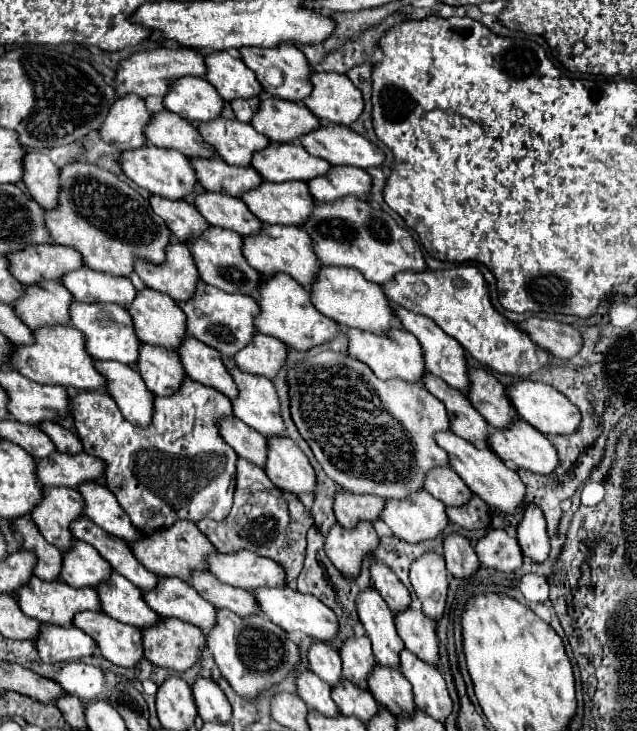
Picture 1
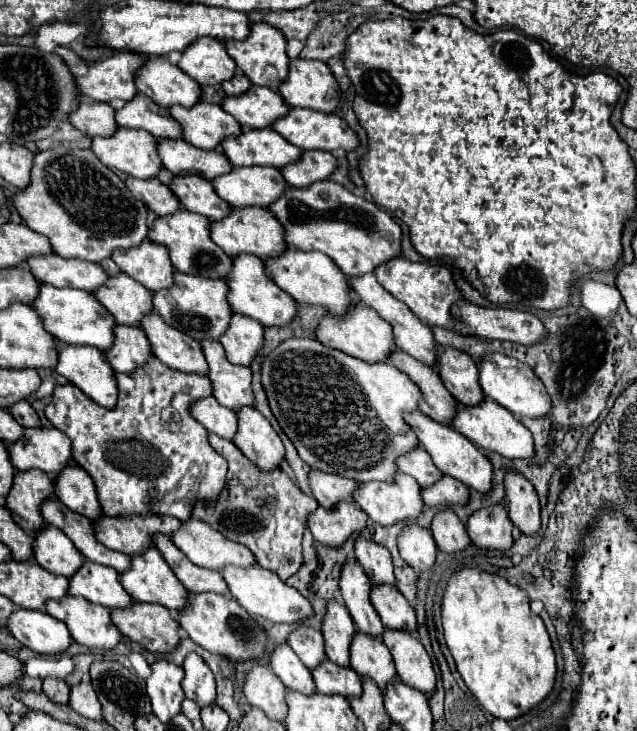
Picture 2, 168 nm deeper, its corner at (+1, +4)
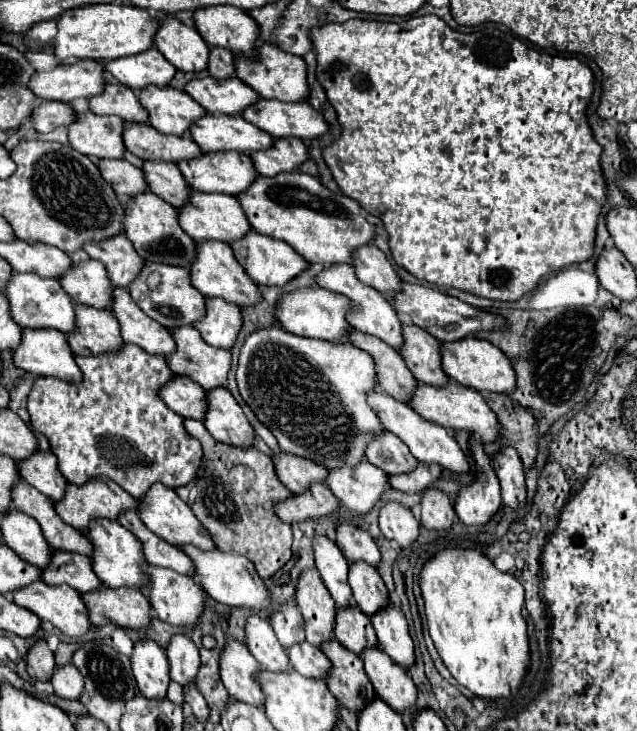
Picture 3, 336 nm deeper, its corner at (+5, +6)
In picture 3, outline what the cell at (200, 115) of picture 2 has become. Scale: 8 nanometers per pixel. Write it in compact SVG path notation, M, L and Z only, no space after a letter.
M148 85L146 89L138 89L134 93L136 93L140 105L148 113L148 125L160 133L166 133L166 135L184 135L198 115L206 115L206 111L194 99L190 99L188 93L178 91L174 87L160 89L158 85Z

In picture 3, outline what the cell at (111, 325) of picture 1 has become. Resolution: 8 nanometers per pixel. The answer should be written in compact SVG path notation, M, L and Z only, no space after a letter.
M12 273L4 287L4 295L10 305L10 315L14 321L18 321L20 327L50 327L62 333L74 329L74 303L70 297L66 297L66 293L62 293L62 287L56 279L42 279L34 273Z

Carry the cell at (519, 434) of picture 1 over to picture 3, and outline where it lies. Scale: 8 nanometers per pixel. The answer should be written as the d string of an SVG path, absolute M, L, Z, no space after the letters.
M450 381L448 385L440 385L440 387L418 383L408 405L418 415L422 415L428 421L442 425L444 429L452 429L452 431L454 429L466 429L472 435L478 435L482 441L488 441L488 443L498 439L498 419L494 417L494 413L490 413L490 407L482 399L482 395L474 389L458 385L456 381Z

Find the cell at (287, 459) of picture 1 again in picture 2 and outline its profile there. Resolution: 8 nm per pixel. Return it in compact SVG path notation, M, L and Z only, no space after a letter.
M252 407L238 413L238 435L234 437L234 443L260 471L266 473L280 469L286 459L280 435L274 431L270 421Z

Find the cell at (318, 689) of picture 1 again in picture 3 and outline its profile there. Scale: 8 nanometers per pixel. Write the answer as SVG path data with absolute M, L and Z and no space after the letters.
M250 615L244 625L246 633L246 647L254 655L254 659L260 663L260 667L270 671L286 671L290 669L290 661L286 657L286 651L282 645L278 645L278 639L274 637L274 631L270 629L270 623L260 619L258 615Z

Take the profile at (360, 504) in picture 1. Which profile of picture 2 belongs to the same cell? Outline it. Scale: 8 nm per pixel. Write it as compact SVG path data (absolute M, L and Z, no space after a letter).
M310 471L310 485L316 501L324 509L334 509L340 501L354 501L354 491L358 483L352 479L342 479L340 475L330 475L324 471Z

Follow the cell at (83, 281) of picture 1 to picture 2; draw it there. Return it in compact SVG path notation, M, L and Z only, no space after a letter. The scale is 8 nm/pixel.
M60 255L30 257L28 265L36 279L54 287L74 287L94 293L108 281L108 273L98 263L66 259Z

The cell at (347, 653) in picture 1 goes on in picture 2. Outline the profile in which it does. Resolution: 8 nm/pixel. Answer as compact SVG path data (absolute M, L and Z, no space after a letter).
M330 601L328 613L322 623L322 635L326 639L326 655L340 667L350 667L350 643L356 635L354 621L344 603Z

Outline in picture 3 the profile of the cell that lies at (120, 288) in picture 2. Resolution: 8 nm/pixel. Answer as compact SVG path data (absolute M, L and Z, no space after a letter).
M88 259L84 263L72 263L72 267L60 275L58 283L76 303L96 309L110 307L110 295L114 287L110 285L106 269L100 261Z

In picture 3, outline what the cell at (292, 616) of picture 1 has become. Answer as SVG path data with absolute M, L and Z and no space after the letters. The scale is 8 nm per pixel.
M180 545L180 551L184 551L190 557L196 569L194 577L214 601L234 607L252 607L252 609L262 609L270 603L270 593L266 593L264 581L254 573L254 565L250 565L250 561L244 555L234 551L220 551L220 549L204 551L192 545Z

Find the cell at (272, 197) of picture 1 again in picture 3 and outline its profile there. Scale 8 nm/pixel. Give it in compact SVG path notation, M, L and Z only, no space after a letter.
M238 151L202 153L202 157L176 163L190 189L206 193L238 195L258 177L250 157Z

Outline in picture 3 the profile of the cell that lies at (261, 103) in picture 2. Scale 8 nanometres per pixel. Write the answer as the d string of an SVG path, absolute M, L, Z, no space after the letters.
M198 77L188 81L184 91L212 115L240 115L246 105L252 105L252 101L260 99L246 83L238 81L238 77Z

